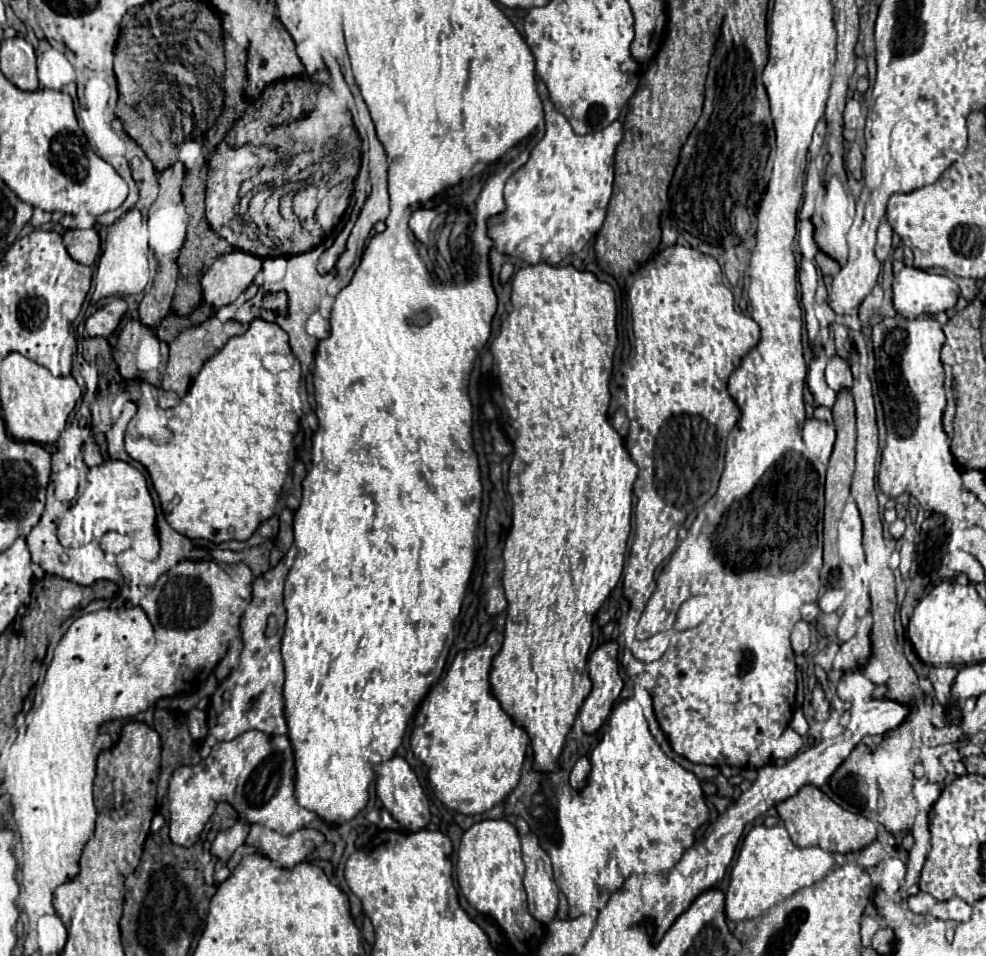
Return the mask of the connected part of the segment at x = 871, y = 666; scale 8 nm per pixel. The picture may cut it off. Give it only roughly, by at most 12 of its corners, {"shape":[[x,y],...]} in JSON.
{"shape":[[875,656],[863,666],[871,682],[885,684],[887,670]]}

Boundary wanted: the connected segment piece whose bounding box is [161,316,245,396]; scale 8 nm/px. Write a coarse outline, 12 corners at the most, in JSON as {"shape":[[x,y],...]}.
{"shape":[[235,320],[207,322],[169,344],[163,390],[183,396],[203,362],[231,336]]}

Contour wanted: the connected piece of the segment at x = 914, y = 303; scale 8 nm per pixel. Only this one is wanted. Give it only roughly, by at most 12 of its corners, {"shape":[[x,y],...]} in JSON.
{"shape":[[903,268],[893,306],[905,318],[947,312],[959,286]]}

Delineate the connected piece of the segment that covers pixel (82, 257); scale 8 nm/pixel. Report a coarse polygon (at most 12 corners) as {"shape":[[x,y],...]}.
{"shape":[[93,228],[67,230],[63,244],[69,256],[93,266],[101,238]]}

